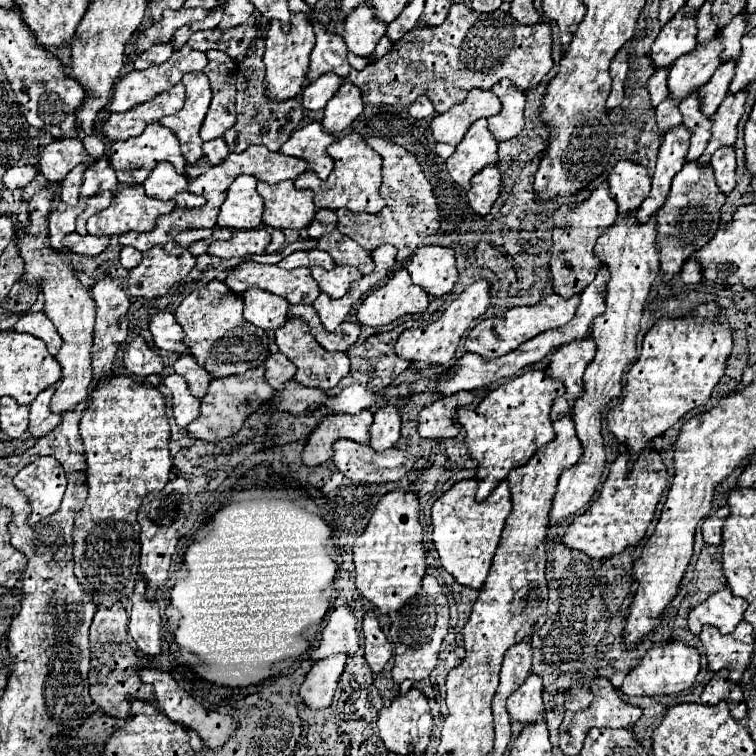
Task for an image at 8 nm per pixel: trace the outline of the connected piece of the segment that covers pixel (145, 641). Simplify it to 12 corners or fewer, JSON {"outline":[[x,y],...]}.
{"outline":[[145,583],[131,599],[129,633],[139,651],[161,653],[161,617]]}

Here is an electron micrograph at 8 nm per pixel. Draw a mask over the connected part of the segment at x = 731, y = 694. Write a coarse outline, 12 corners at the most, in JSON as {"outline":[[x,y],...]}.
{"outline":[[713,677],[701,703],[725,701],[737,721],[747,715],[739,683]]}

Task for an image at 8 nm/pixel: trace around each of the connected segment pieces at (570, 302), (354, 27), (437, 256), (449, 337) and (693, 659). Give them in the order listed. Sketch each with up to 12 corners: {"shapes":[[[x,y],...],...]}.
{"shapes":[[[549,295],[479,323],[465,349],[497,359],[575,315],[579,295]],[[371,7],[345,19],[343,41],[351,53],[373,53],[387,25],[371,19]],[[419,247],[407,265],[415,285],[441,297],[457,283],[455,251]],[[477,279],[435,323],[405,329],[395,353],[449,363],[463,333],[491,303]],[[655,645],[625,677],[623,695],[687,691],[699,653]]]}

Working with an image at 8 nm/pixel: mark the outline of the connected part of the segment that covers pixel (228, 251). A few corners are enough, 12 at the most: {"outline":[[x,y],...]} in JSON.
{"outline":[[265,227],[241,229],[207,253],[223,259],[263,253],[271,235]]}

